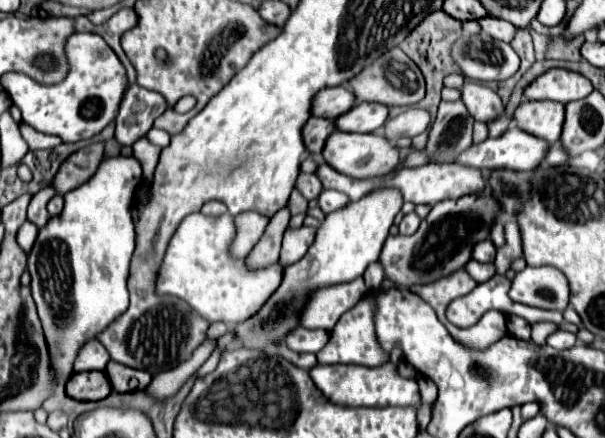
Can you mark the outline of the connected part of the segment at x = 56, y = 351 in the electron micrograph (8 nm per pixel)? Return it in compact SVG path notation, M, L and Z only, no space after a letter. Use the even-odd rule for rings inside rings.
M110 157L104 159L98 171L90 181L66 193L66 205L60 215L52 217L46 227L40 229L38 239L28 255L28 271L32 275L32 297L38 307L38 315L42 321L50 367L58 385L66 385L66 381L74 373L76 353L84 343L102 333L116 317L120 317L128 309L128 271L130 259L136 249L136 227L132 219L132 205L136 199L136 187L142 181L142 167L136 157Z

